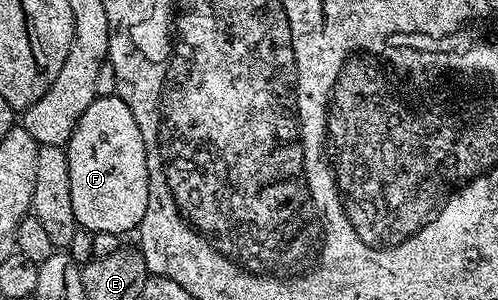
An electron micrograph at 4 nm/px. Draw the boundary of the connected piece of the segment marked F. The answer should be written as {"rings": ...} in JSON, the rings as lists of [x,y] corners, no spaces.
{"rings":[[[115,94],[98,96],[83,110],[83,118],[75,126],[67,145],[69,173],[71,174],[71,207],[75,210],[78,225],[86,232],[102,232],[121,236],[132,230],[140,229],[143,214],[147,214],[149,197],[149,171],[147,154],[143,146],[143,134],[135,122],[135,114],[127,110],[127,102]]]}

